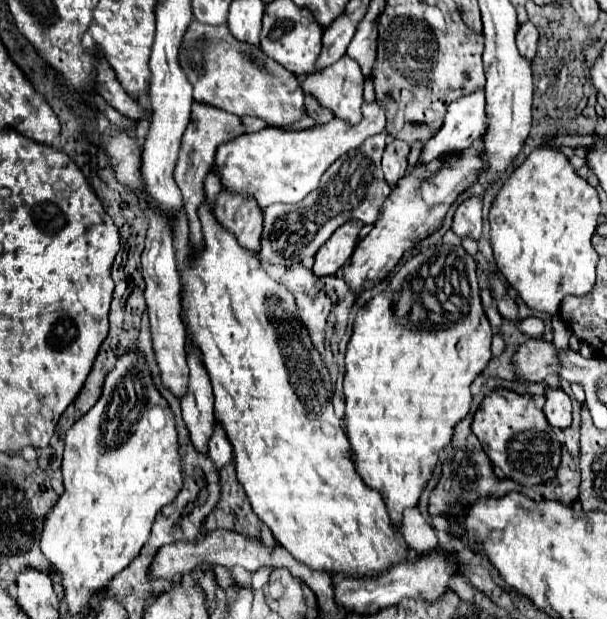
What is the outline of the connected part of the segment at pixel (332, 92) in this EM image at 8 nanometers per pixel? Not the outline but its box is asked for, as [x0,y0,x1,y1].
[300,56,364,124]

